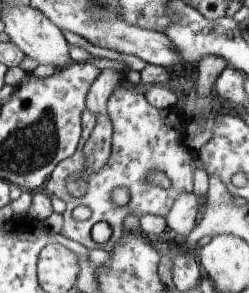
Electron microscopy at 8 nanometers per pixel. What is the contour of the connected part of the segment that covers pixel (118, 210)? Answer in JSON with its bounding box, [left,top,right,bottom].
[42,87,204,252]

